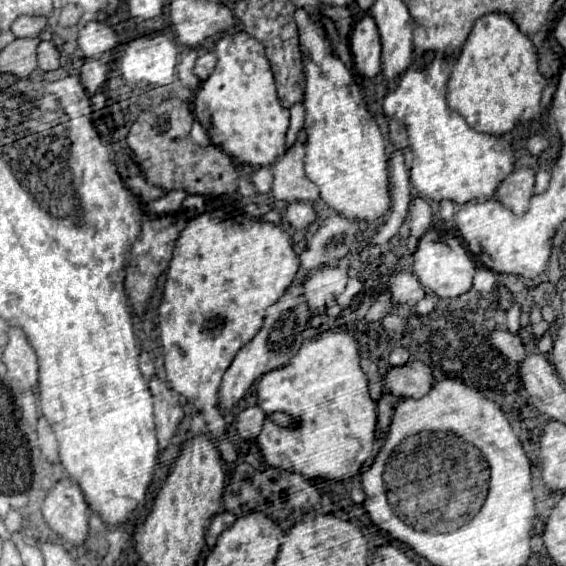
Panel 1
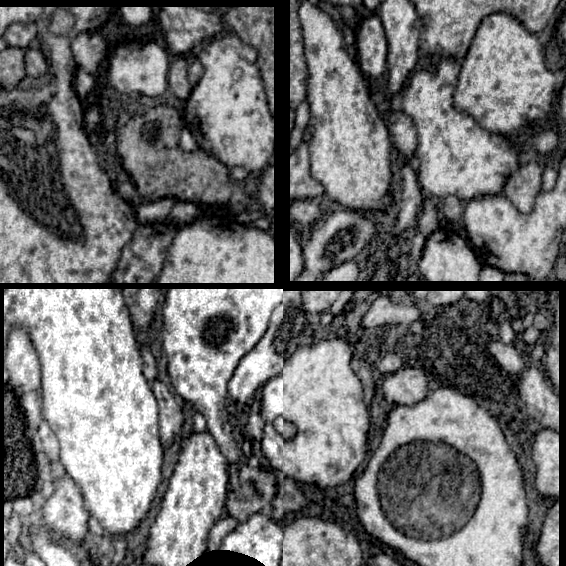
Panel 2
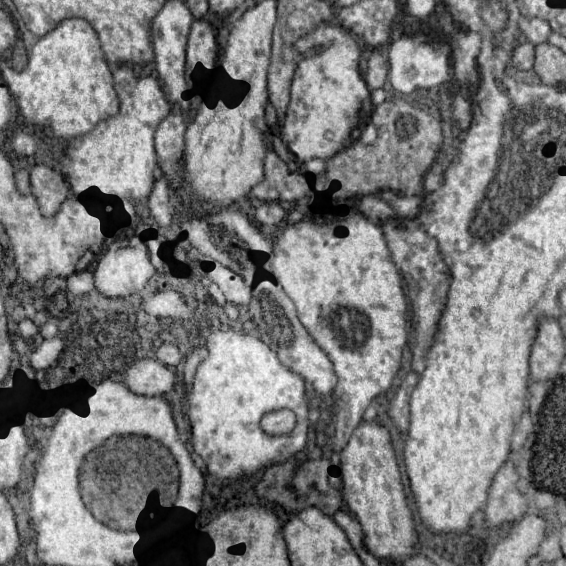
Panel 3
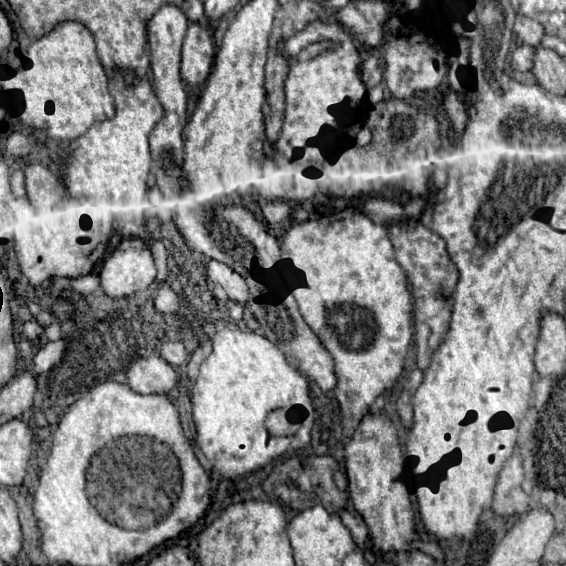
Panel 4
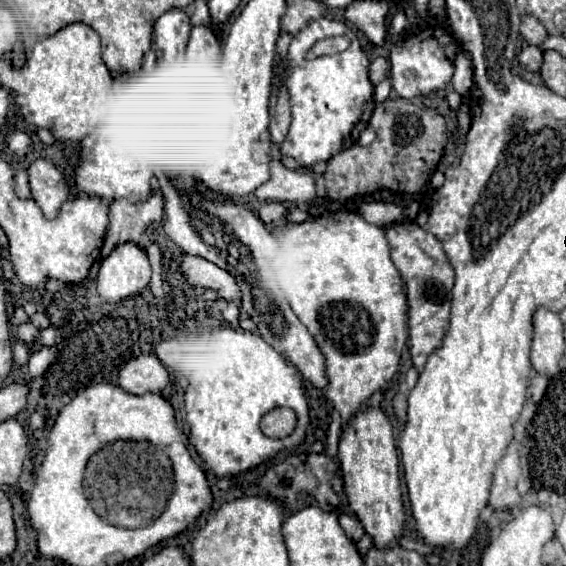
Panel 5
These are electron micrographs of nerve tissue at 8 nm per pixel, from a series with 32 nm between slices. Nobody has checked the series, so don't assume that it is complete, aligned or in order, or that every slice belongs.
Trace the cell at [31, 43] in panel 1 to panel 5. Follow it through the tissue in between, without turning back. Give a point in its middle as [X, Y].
[565, 77]

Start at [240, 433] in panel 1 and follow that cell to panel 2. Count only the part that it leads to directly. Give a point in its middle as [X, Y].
[253, 428]

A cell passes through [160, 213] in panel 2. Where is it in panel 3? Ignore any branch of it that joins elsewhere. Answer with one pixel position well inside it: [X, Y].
[408, 208]

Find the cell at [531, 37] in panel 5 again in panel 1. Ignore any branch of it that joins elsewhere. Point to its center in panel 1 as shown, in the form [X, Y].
[26, 26]

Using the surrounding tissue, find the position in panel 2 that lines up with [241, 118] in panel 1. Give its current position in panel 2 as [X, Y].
[232, 125]

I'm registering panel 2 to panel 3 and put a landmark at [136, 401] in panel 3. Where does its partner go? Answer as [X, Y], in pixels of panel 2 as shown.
[421, 409]

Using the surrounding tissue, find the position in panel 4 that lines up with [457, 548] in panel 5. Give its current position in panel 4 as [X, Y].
[462, 547]

